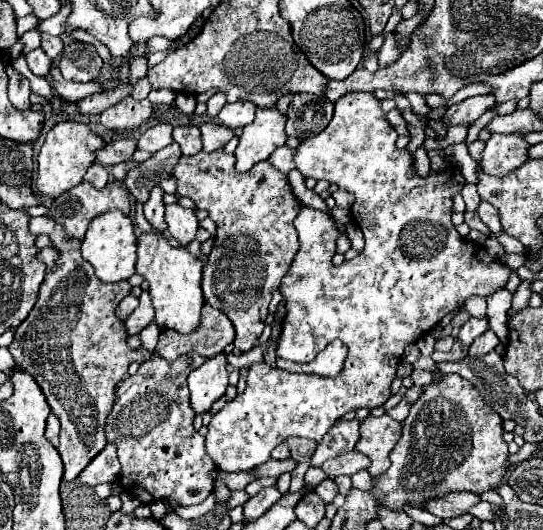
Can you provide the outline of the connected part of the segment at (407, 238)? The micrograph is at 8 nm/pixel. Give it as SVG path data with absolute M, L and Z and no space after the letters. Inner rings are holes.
M359 92L339 98L335 102L335 114L327 130L299 144L295 164L305 178L327 180L355 194L351 214L363 230L365 248L351 262L333 266L331 258L335 254L335 242L341 234L325 212L303 206L295 218L301 248L295 256L295 262L291 264L291 270L281 282L287 316L283 320L277 356L305 364L311 362L321 350L325 350L325 346L335 338L341 338L341 342L349 348L349 354L343 362L343 370L335 378L319 374L291 374L277 366L269 366L267 362L253 364L247 376L245 392L239 394L233 402L225 404L209 424L205 446L219 470L251 470L259 464L265 464L271 456L271 450L285 442L289 436L301 436L319 442L327 430L347 412L359 408L373 410L383 406L391 396L391 382L397 376L397 364L409 344L415 344L421 336L425 336L425 332L433 330L447 314L461 310L471 296L487 298L505 288L511 270L499 260L491 258L483 246L459 236L451 222L451 200L466 184L459 168L450 164L445 172L431 170L427 178L421 178L415 170L415 160L409 150L399 150L395 140L397 132L391 128L387 114L381 110L381 102L371 92Z

